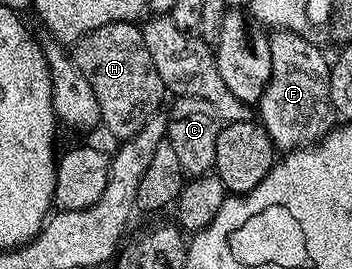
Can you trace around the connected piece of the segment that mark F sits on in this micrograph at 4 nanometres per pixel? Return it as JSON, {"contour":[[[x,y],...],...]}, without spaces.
{"contour":[[[287,30],[273,31],[270,36],[270,82],[258,105],[258,120],[280,150],[314,144],[334,127],[330,60],[324,57],[318,45],[311,44],[306,37]]]}

